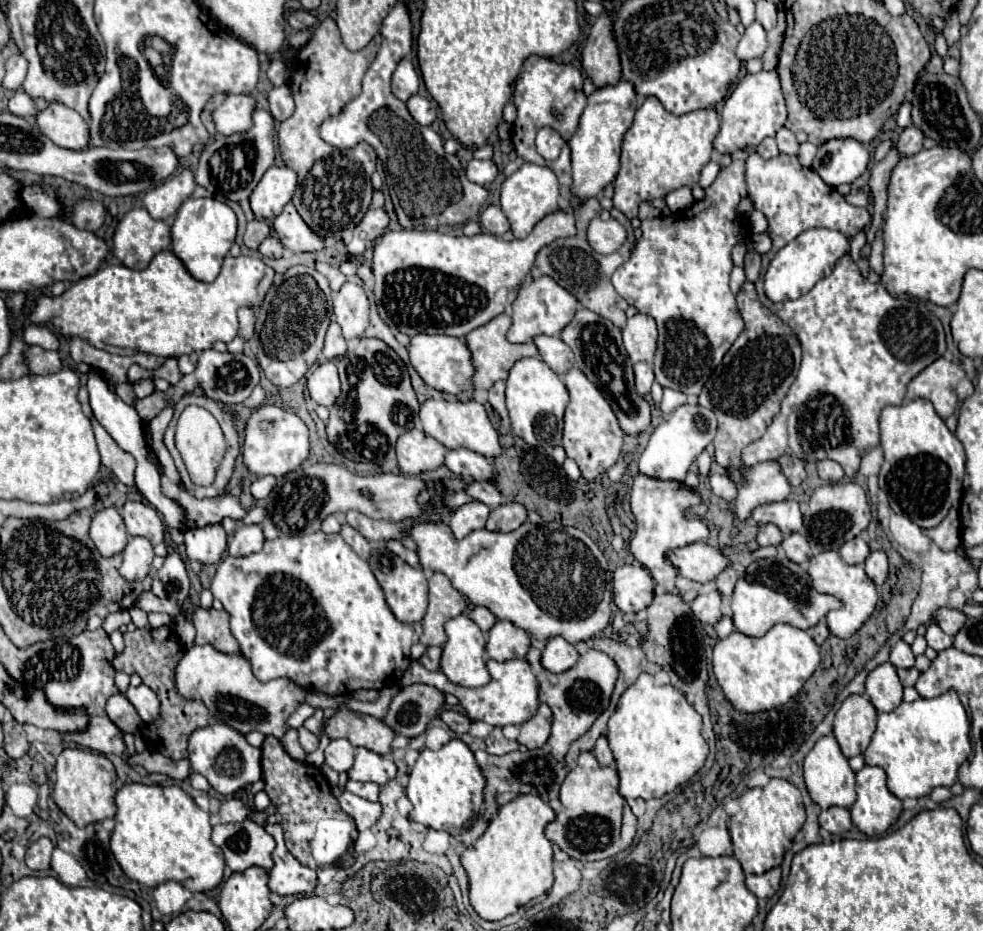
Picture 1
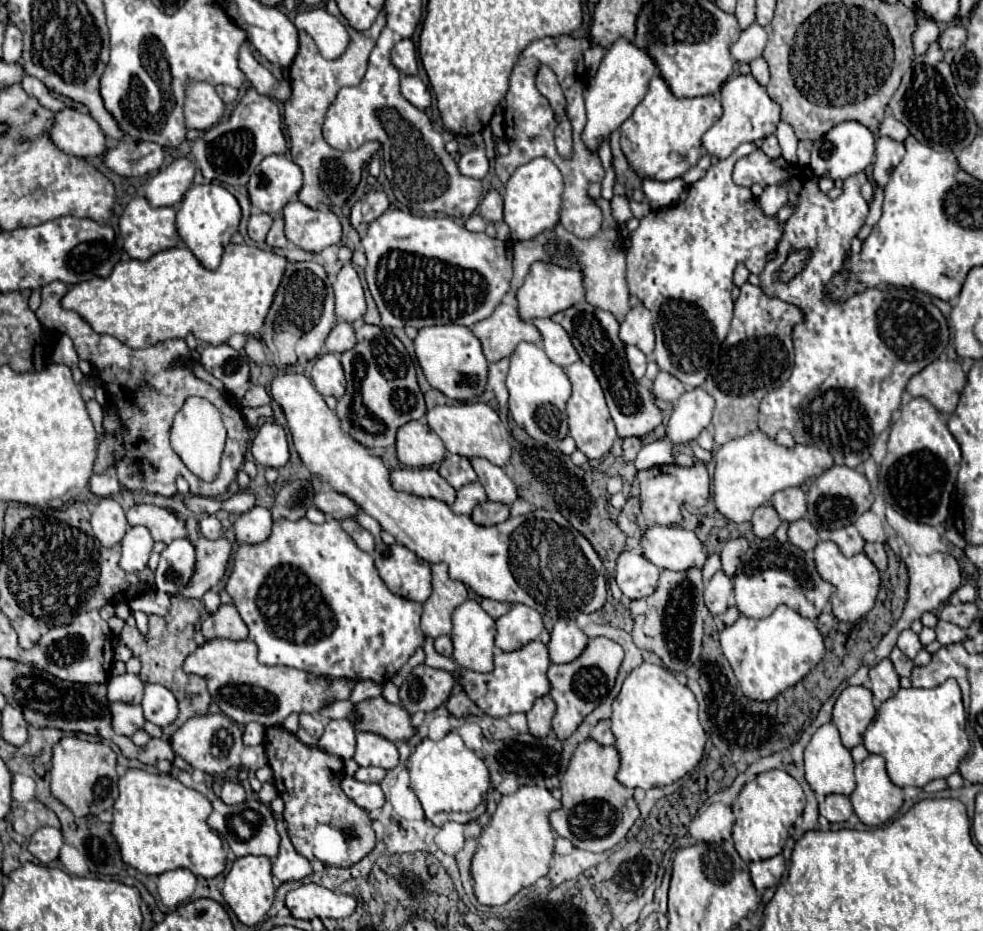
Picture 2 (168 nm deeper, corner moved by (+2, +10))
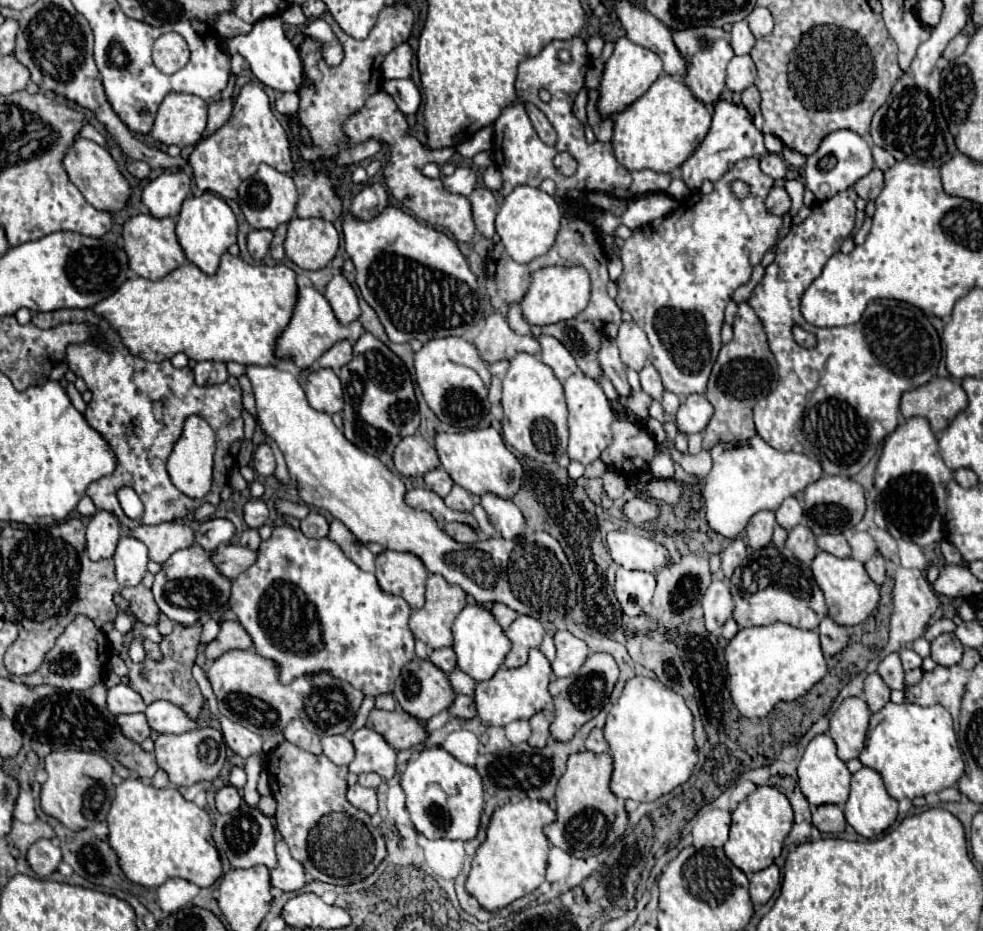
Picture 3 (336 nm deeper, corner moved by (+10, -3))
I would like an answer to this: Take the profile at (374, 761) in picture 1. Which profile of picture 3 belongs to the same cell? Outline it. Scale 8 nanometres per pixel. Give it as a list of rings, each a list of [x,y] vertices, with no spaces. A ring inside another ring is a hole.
[[[361,727],[351,737],[355,745],[355,761],[349,765],[351,773],[379,773],[383,779],[391,779],[395,775],[395,759],[397,751],[385,741],[383,735],[369,727]]]

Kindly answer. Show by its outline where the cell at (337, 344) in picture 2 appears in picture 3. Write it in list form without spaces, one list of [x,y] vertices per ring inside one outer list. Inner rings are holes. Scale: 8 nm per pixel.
[[[339,341],[335,343],[327,353],[323,353],[317,363],[319,367],[329,367],[329,369],[341,369],[343,365],[347,365],[353,357],[353,347],[349,341]]]

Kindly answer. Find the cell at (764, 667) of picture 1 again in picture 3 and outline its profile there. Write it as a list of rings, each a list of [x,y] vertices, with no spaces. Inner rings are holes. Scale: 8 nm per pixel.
[[[787,623],[741,629],[725,647],[728,689],[743,717],[765,717],[779,701],[803,697],[827,673],[819,633],[797,629]]]

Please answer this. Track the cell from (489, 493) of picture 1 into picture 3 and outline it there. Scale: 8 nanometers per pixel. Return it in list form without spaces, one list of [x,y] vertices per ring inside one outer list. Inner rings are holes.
[[[437,467],[429,473],[425,473],[423,479],[425,479],[425,487],[429,491],[437,493],[439,497],[445,497],[447,491],[451,491],[451,487],[453,487],[453,479],[443,471],[443,467]]]

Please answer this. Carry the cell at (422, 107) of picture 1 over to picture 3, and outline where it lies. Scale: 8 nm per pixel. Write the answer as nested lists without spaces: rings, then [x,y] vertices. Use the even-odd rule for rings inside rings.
[[[385,79],[383,91],[393,97],[393,101],[401,109],[401,113],[411,115],[419,109],[421,95],[419,95],[417,85],[411,79]]]

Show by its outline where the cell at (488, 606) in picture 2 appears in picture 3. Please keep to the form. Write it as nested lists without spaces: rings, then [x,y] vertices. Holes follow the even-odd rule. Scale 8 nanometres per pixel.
[[[495,603],[493,607],[491,607],[491,611],[493,611],[493,615],[497,617],[497,621],[501,623],[501,627],[503,629],[507,629],[519,615],[513,611],[513,609],[509,609],[507,605],[501,605],[501,603]]]

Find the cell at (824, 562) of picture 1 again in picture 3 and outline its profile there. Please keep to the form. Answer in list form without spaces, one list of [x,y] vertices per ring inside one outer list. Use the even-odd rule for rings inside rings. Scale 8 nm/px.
[[[819,551],[817,557],[813,559],[811,569],[813,569],[815,581],[819,583],[821,591],[825,593],[825,601],[827,601],[827,607],[829,607],[829,615],[837,623],[843,623],[847,627],[859,625],[877,607],[877,603],[879,603],[879,585],[875,585],[871,581],[871,577],[867,575],[867,571],[865,571],[865,567],[863,567],[861,561],[855,561],[853,557],[839,559],[839,557],[833,557],[831,553]]]

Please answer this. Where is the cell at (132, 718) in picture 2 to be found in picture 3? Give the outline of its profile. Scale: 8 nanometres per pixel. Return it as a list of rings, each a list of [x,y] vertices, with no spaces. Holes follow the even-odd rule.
[[[143,713],[117,715],[117,723],[119,727],[123,727],[123,735],[127,735],[129,739],[135,739],[137,743],[143,743],[151,735],[151,727]]]

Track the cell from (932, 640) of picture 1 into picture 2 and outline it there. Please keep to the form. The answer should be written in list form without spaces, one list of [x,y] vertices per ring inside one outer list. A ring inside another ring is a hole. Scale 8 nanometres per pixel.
[[[939,620],[937,626],[935,626],[935,634],[937,634],[937,640],[947,646],[947,644],[953,644],[953,642],[963,642],[963,638],[967,638],[965,630],[951,624],[951,622],[943,622]]]

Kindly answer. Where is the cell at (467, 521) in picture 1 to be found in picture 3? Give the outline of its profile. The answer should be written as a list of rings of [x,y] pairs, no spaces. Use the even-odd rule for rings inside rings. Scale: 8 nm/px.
[[[453,485],[453,489],[449,491],[449,495],[443,499],[447,507],[455,509],[455,511],[471,511],[473,509],[473,497],[459,485]]]

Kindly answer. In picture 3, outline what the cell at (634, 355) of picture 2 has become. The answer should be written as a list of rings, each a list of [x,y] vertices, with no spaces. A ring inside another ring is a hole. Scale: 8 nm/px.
[[[601,337],[601,347],[599,347],[599,353],[597,353],[597,361],[601,365],[603,375],[611,379],[615,391],[621,397],[629,397],[631,387],[627,383],[625,365],[623,365],[623,361],[619,357],[619,349],[615,347],[615,341],[611,337]]]

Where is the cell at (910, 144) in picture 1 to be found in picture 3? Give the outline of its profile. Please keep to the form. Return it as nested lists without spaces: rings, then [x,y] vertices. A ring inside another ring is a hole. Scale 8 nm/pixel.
[[[875,167],[869,175],[865,175],[863,179],[859,179],[855,185],[853,185],[855,193],[865,199],[865,201],[875,201],[879,191],[883,189],[883,173]]]

